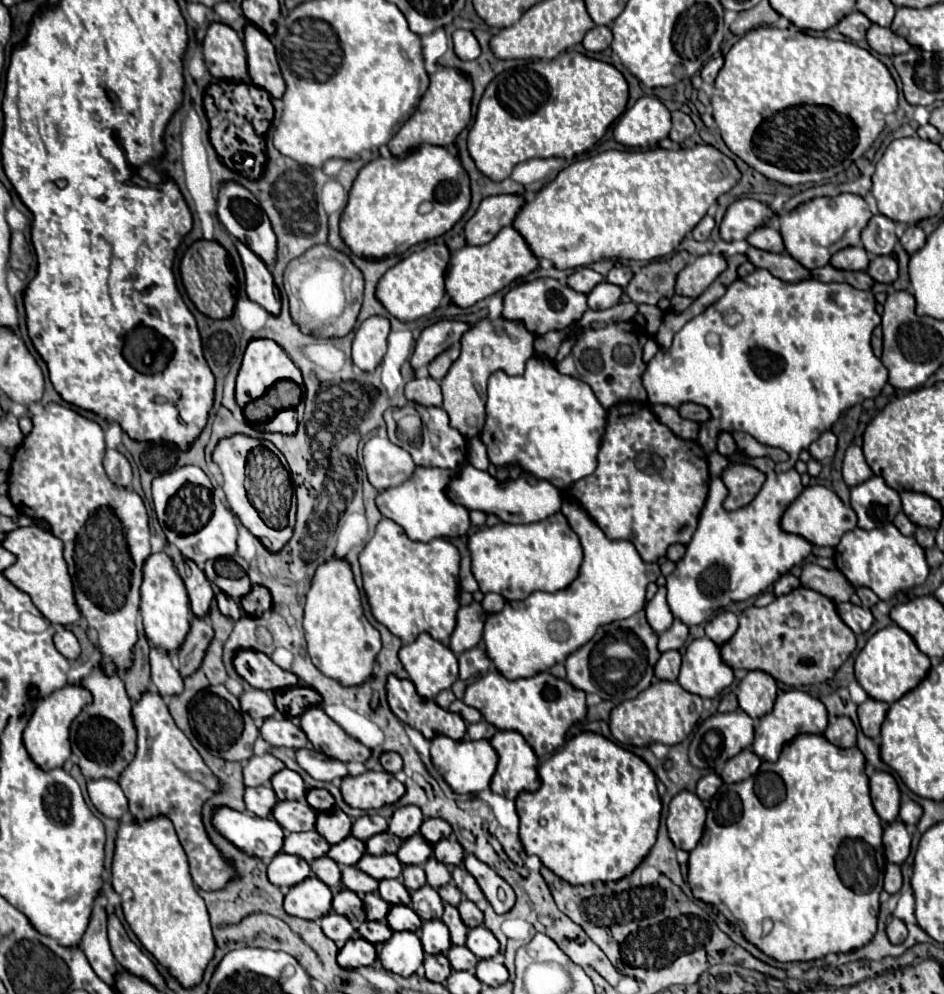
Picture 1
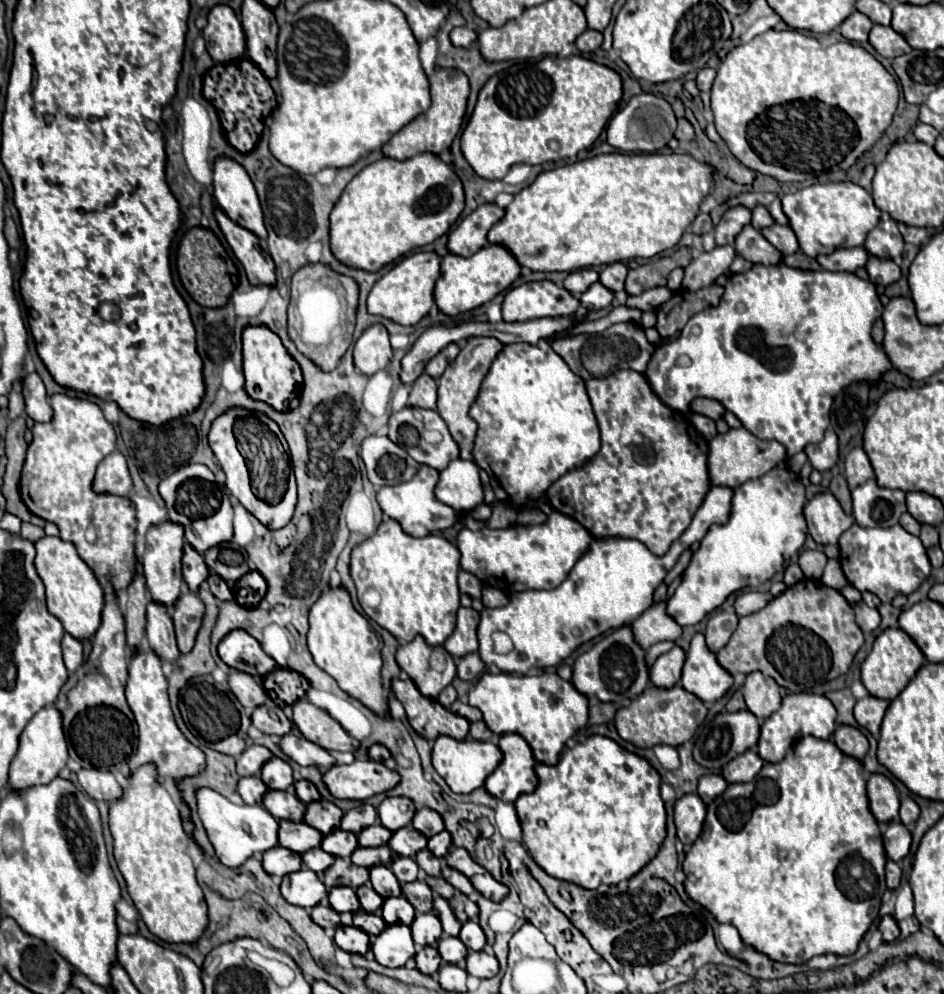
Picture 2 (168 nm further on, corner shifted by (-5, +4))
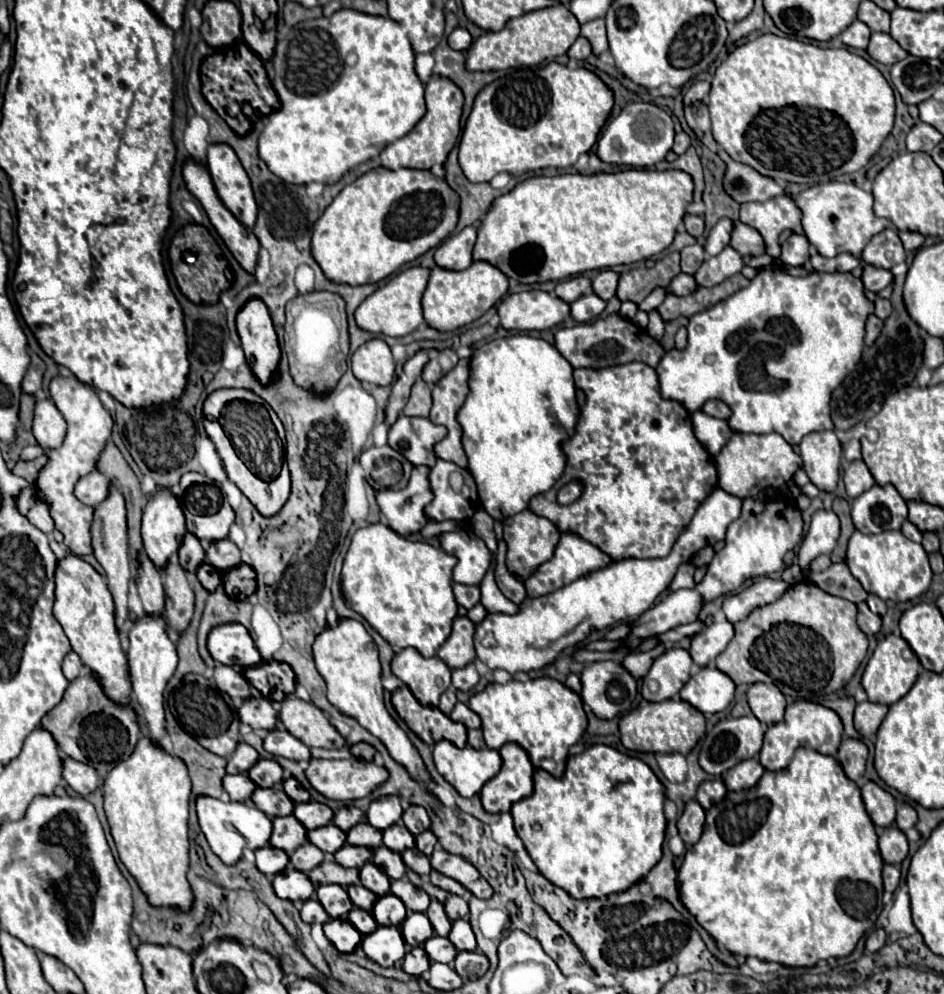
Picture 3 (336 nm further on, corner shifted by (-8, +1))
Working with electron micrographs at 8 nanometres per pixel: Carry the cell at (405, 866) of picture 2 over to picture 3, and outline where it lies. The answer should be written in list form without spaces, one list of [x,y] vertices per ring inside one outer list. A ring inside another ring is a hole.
[[[380,845],[380,847],[376,847],[376,849],[372,851],[372,863],[374,863],[380,871],[384,871],[390,879],[400,879],[400,877],[404,877],[404,873],[406,873],[406,867],[404,867],[400,855],[398,855],[396,851],[384,847],[384,845]]]

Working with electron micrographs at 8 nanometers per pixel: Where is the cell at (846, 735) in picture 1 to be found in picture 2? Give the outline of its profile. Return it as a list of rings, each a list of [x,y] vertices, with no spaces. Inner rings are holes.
[[[839,724],[835,734],[833,734],[833,742],[837,744],[837,748],[841,748],[841,752],[855,756],[859,760],[863,760],[863,756],[867,754],[867,738],[863,736],[863,732],[859,728],[847,726],[847,724]]]

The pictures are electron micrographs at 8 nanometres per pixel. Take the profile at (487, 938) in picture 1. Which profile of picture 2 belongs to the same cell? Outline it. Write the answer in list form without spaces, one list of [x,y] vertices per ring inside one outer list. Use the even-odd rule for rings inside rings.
[[[467,920],[461,928],[461,934],[459,938],[463,940],[463,944],[469,948],[469,950],[483,950],[487,946],[487,936],[485,932],[481,930],[481,926],[473,920]]]

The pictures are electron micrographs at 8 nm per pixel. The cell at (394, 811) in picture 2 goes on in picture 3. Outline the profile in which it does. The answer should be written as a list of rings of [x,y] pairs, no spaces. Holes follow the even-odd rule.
[[[390,795],[390,797],[378,797],[376,801],[372,801],[364,815],[372,827],[382,831],[384,827],[390,827],[392,823],[398,823],[402,813],[404,809],[400,805],[400,799],[396,795]]]

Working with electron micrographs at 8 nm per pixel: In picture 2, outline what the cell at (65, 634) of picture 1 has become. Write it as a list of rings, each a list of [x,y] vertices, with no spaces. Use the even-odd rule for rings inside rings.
[[[65,634],[63,642],[61,642],[61,648],[63,648],[63,660],[65,660],[67,670],[75,672],[83,664],[83,646],[81,646],[81,642],[77,638],[73,638],[71,634]]]

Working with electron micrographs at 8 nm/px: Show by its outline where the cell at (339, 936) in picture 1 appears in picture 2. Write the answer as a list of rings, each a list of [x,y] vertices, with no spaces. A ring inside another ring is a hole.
[[[323,900],[321,904],[317,904],[317,908],[313,908],[311,918],[313,918],[319,926],[323,926],[325,930],[335,930],[335,928],[341,926],[339,914],[329,906],[327,900]]]

